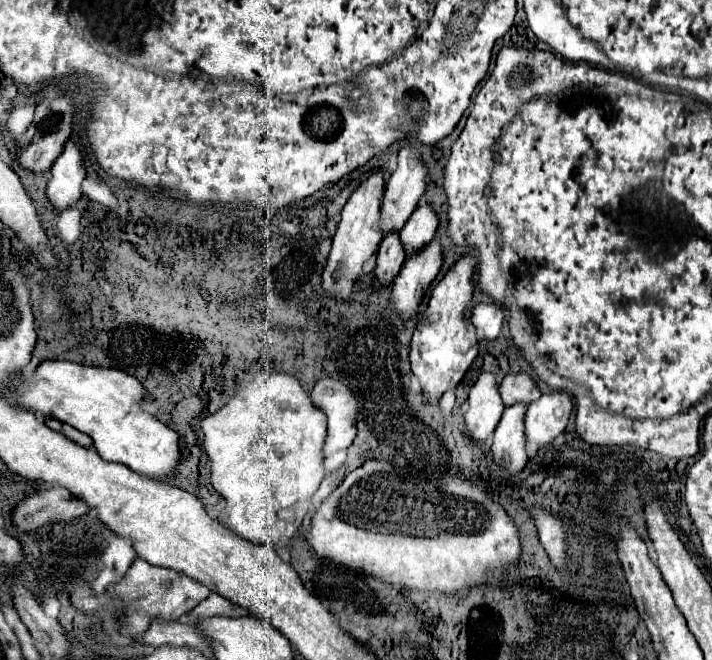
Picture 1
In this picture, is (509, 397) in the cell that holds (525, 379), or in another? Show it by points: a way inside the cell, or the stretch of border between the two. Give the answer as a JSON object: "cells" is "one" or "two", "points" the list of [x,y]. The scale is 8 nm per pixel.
{"cells":"one","points":[[520,391]]}

